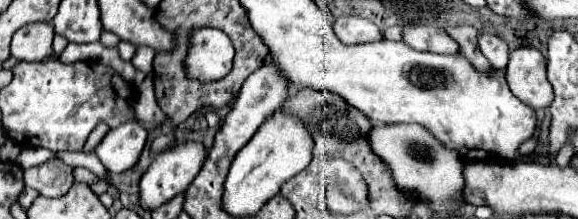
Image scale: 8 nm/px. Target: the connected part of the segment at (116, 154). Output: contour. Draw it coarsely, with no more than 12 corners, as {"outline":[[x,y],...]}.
{"outline":[[139,122],[111,128],[93,150],[107,172],[137,162],[147,130]]}

